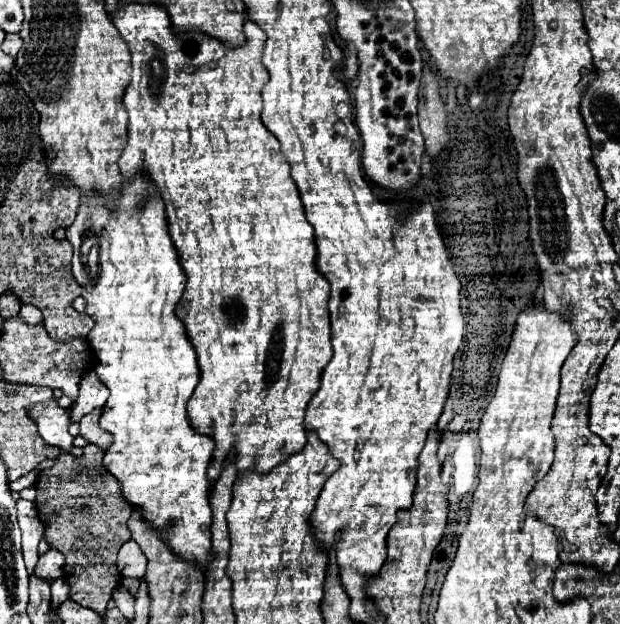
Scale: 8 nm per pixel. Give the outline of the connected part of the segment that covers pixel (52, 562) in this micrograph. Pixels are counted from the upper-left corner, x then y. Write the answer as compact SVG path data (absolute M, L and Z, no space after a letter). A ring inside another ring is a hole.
M55 547L49 549L47 553L43 553L37 561L35 573L41 573L43 577L47 577L49 581L57 579L63 575L63 553L57 551Z

